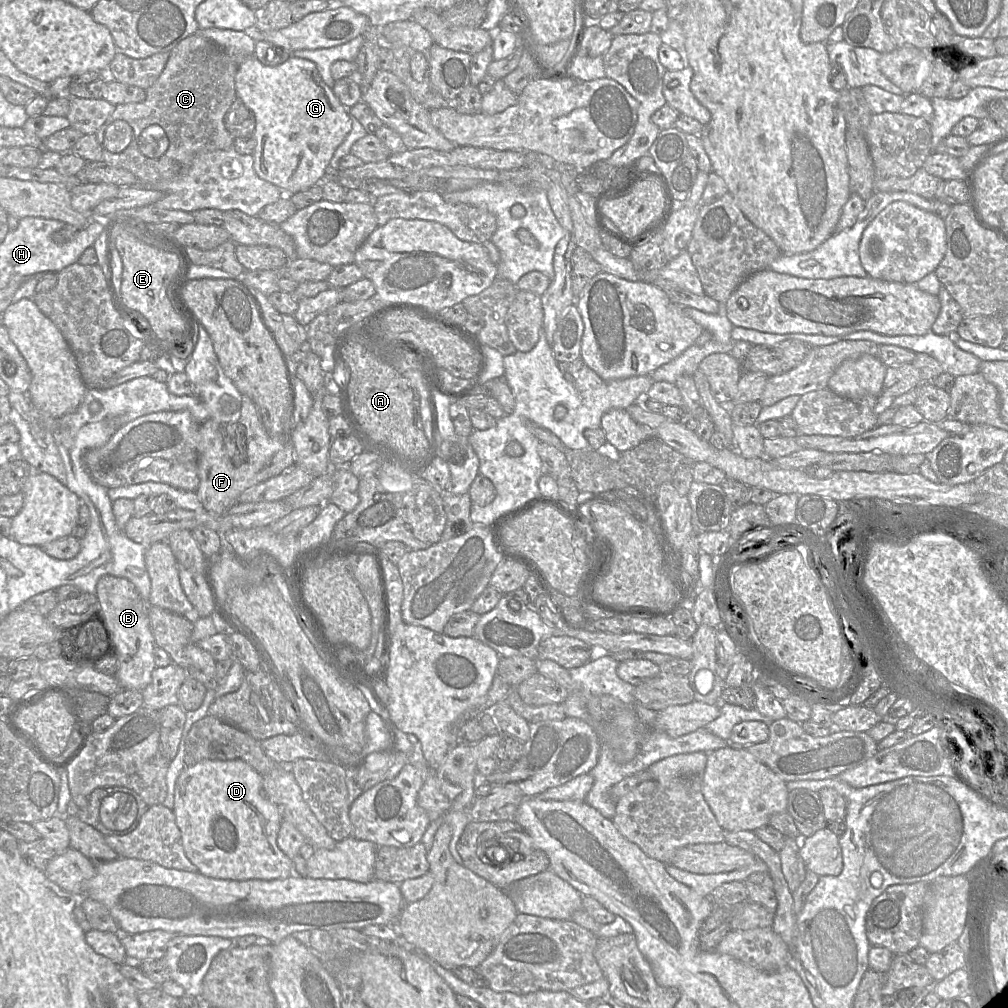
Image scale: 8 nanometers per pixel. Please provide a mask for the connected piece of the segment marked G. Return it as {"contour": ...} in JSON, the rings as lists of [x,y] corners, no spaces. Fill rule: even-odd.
{"contour":[[[250,56],[239,65],[235,76],[235,85],[237,97],[240,98],[245,106],[255,115],[256,125],[253,136],[256,140],[256,146],[252,155],[254,158],[253,168],[256,174],[261,179],[277,186],[287,195],[305,191],[314,185],[320,184],[326,177],[326,167],[328,166],[335,150],[344,141],[348,133],[351,131],[352,122],[348,109],[346,109],[339,102],[339,100],[333,94],[332,89],[330,89],[323,82],[315,63],[307,59],[291,56],[282,64],[279,64],[277,66],[266,66],[262,64],[257,59],[257,57]]]}

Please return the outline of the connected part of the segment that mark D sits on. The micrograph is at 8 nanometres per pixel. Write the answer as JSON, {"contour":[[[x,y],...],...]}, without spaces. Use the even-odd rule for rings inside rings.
{"contour":[[[206,759],[186,766],[176,781],[173,811],[186,856],[201,874],[233,880],[285,879],[294,875],[293,860],[277,844],[281,812],[263,794],[263,776],[244,760]]]}

